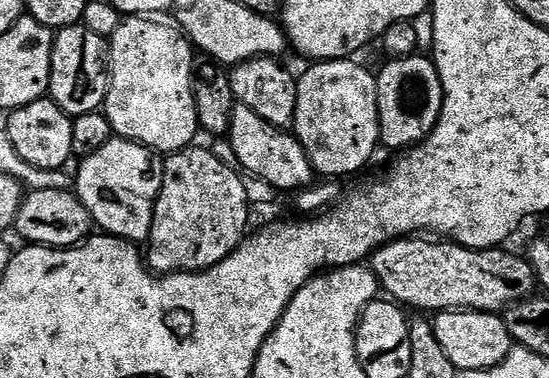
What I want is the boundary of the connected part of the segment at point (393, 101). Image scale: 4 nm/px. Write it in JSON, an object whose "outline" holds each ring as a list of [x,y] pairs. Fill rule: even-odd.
{"outline":[[[415,55],[404,59],[390,59],[382,70],[377,70],[378,78],[378,118],[382,128],[381,144],[390,149],[406,151],[415,145],[421,145],[429,137],[430,132],[436,127],[442,110],[442,84],[438,68],[433,60],[426,55]]]}

